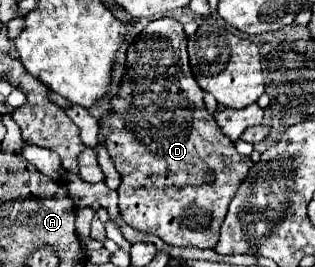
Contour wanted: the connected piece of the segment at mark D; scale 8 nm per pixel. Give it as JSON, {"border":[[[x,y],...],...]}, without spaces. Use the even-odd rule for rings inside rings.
{"border":[[[159,18],[149,22],[129,46],[121,90],[111,100],[111,112],[101,118],[99,138],[105,140],[109,156],[121,174],[121,186],[117,188],[119,210],[131,228],[153,234],[171,246],[215,248],[227,206],[235,194],[235,184],[247,176],[253,162],[235,150],[231,140],[215,124],[213,114],[205,108],[203,90],[187,58],[187,34],[177,20]],[[209,170],[215,172],[215,180],[205,184],[205,172]]]}

